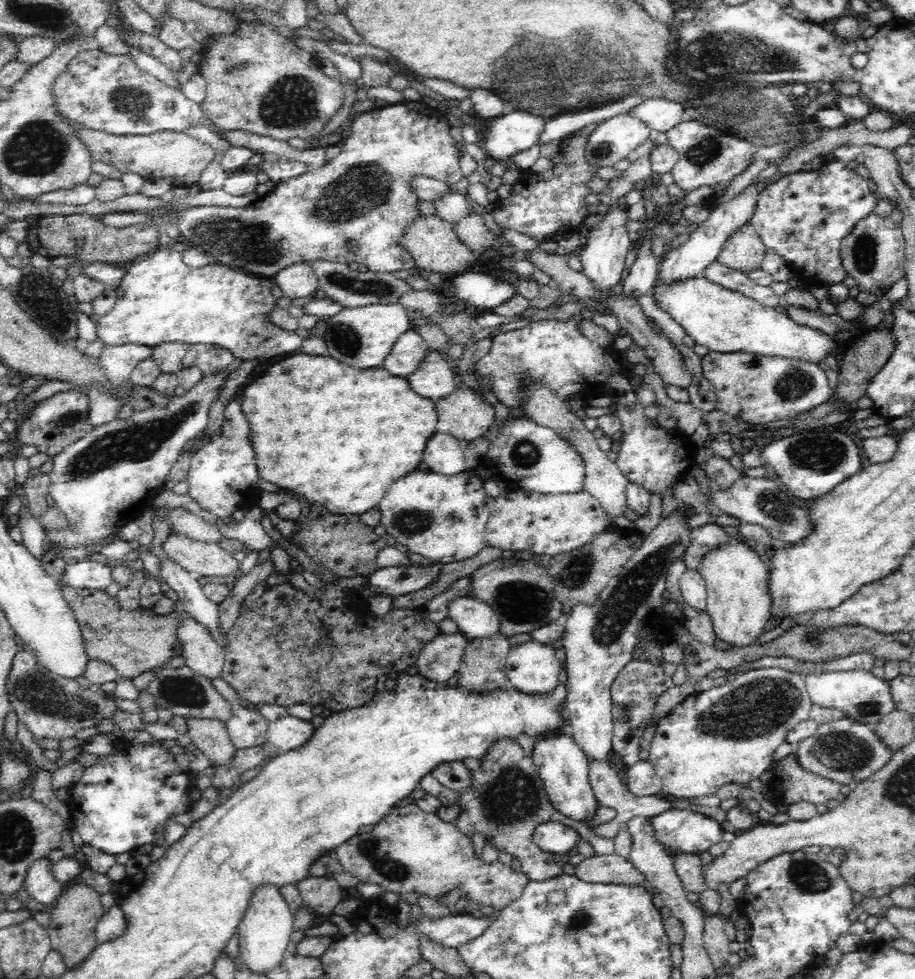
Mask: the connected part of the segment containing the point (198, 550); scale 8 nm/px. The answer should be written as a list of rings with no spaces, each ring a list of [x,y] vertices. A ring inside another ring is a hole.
[[[173,531],[160,550],[168,559],[176,561],[195,576],[220,576],[232,580],[242,576],[240,561],[229,552],[222,551],[217,543],[198,543]]]

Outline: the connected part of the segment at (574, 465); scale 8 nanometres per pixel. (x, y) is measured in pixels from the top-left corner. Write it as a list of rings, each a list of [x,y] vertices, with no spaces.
[[[510,418],[500,422],[500,426],[496,424],[492,428],[492,432],[488,434],[490,440],[490,448],[486,452],[486,460],[494,462],[494,468],[504,474],[506,478],[514,480],[520,489],[528,490],[528,492],[536,492],[538,494],[559,494],[568,495],[583,491],[585,483],[586,468],[585,463],[577,449],[573,444],[568,443],[565,437],[561,437],[554,429],[546,428],[540,424],[536,424],[532,419],[526,418]]]

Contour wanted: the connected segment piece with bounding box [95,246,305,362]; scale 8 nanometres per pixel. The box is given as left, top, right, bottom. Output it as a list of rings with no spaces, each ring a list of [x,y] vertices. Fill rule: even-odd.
[[[163,246],[141,254],[128,268],[124,275],[124,296],[118,298],[110,312],[98,318],[95,324],[97,338],[105,346],[142,344],[155,347],[165,342],[215,344],[230,349],[234,358],[242,362],[254,358],[263,362],[284,352],[296,352],[305,339],[269,321],[269,312],[277,306],[277,298],[272,295],[273,283],[273,278],[247,276],[227,266],[208,264],[203,268],[190,268],[184,264],[181,252]]]

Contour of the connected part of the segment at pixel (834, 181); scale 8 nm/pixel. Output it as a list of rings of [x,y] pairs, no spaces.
[[[828,158],[816,170],[800,170],[769,183],[760,192],[750,223],[767,248],[782,256],[795,273],[818,276],[828,285],[841,283],[847,277],[839,251],[841,242],[879,201],[866,182],[854,171],[854,164]]]

